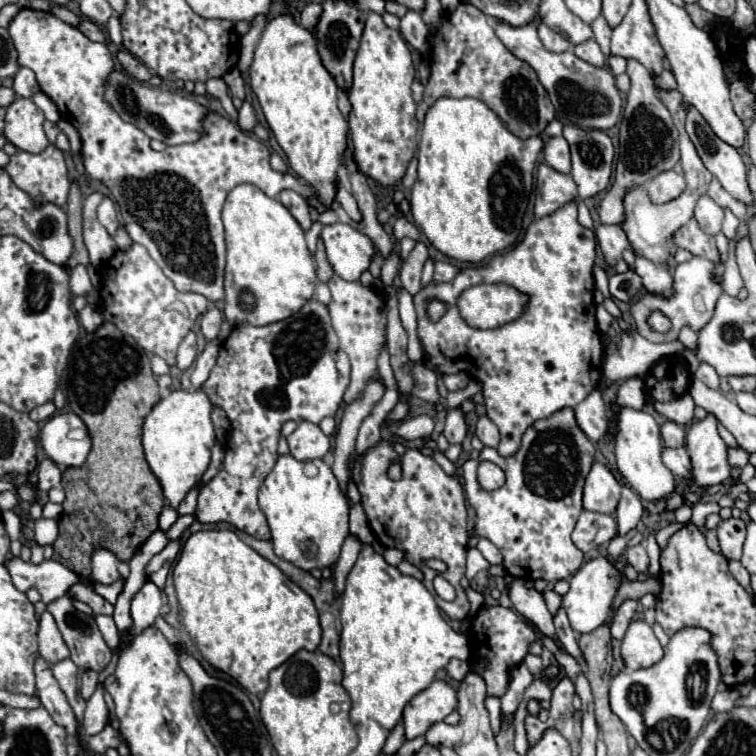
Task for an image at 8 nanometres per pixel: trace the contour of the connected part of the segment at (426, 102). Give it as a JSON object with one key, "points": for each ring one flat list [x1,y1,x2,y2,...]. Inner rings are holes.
{"points":[[462,2,450,16,444,18,440,30,430,38,430,78,424,90,424,100,418,104,416,118,422,122,426,110,442,96,464,98,472,96,486,102,518,138,542,134,554,118,554,108,540,82,534,82,534,70,516,58,496,36,492,20,478,8]]}

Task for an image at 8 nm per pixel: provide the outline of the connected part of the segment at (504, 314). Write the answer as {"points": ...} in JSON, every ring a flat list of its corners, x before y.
{"points":[[478,284,458,300,462,318,482,330,512,322,522,314,522,306,526,306,526,294,518,294,518,290,506,284]]}

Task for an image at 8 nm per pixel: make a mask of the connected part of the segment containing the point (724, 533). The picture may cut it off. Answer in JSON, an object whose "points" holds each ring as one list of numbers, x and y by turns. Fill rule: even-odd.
{"points":[[728,518,718,524,718,540,722,554,730,560,740,560,742,544,746,540,746,522,740,518]]}

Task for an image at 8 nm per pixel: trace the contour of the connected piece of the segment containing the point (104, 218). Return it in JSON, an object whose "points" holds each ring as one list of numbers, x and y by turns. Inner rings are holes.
{"points":[[104,198,100,202,100,206,98,206,98,220,108,230,108,234,114,236,116,228,120,226,120,222,118,222,118,216,116,216,116,204,110,198]]}

